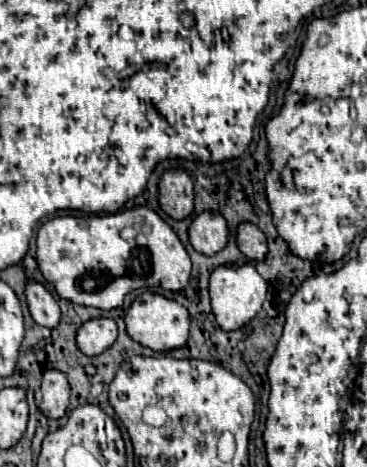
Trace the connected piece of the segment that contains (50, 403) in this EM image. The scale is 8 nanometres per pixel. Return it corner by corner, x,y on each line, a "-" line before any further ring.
50,369
42,377
42,399
40,411
50,419
60,419
70,403
70,385
64,373

